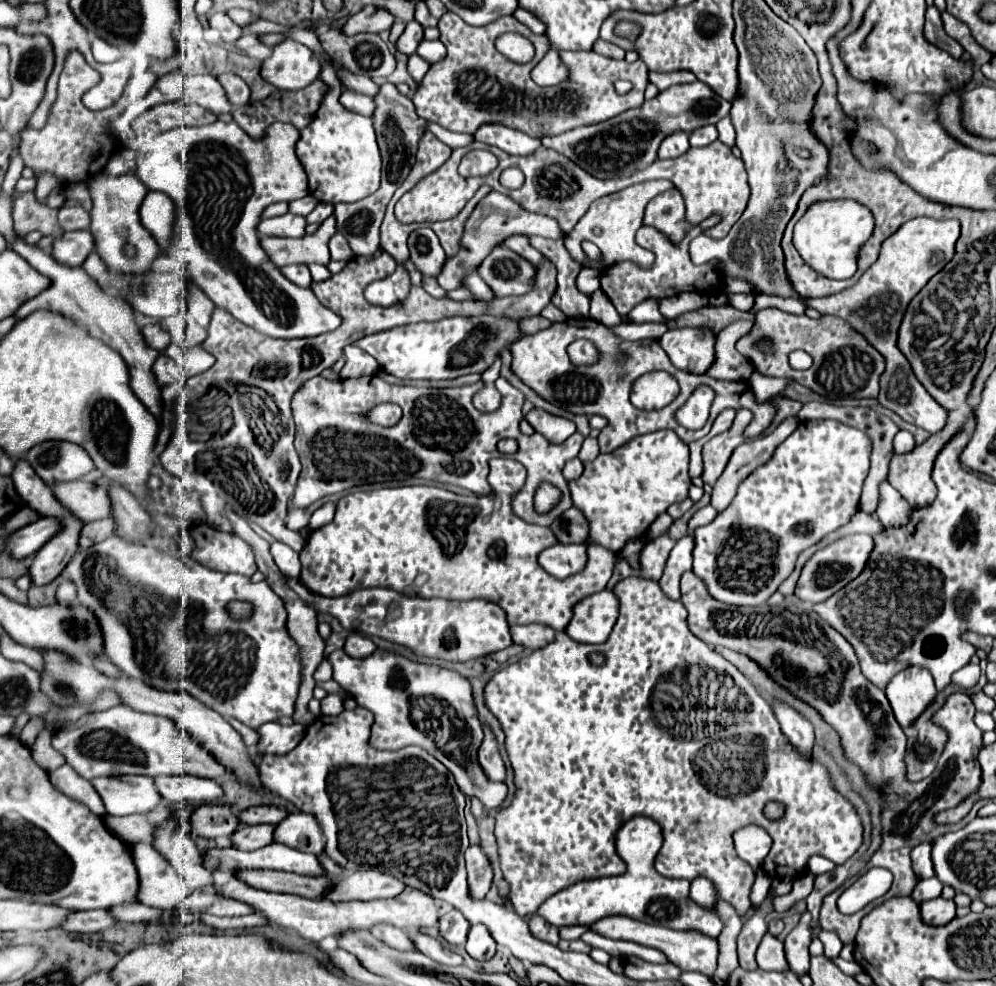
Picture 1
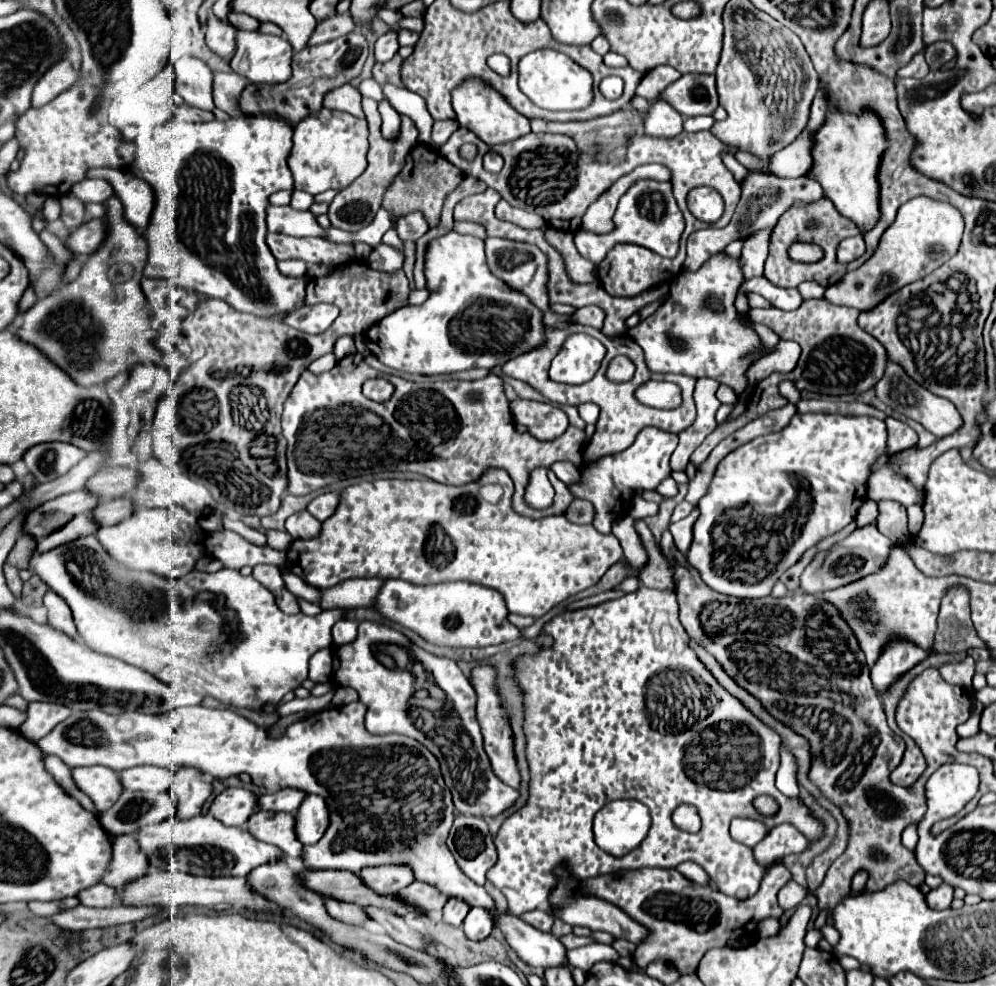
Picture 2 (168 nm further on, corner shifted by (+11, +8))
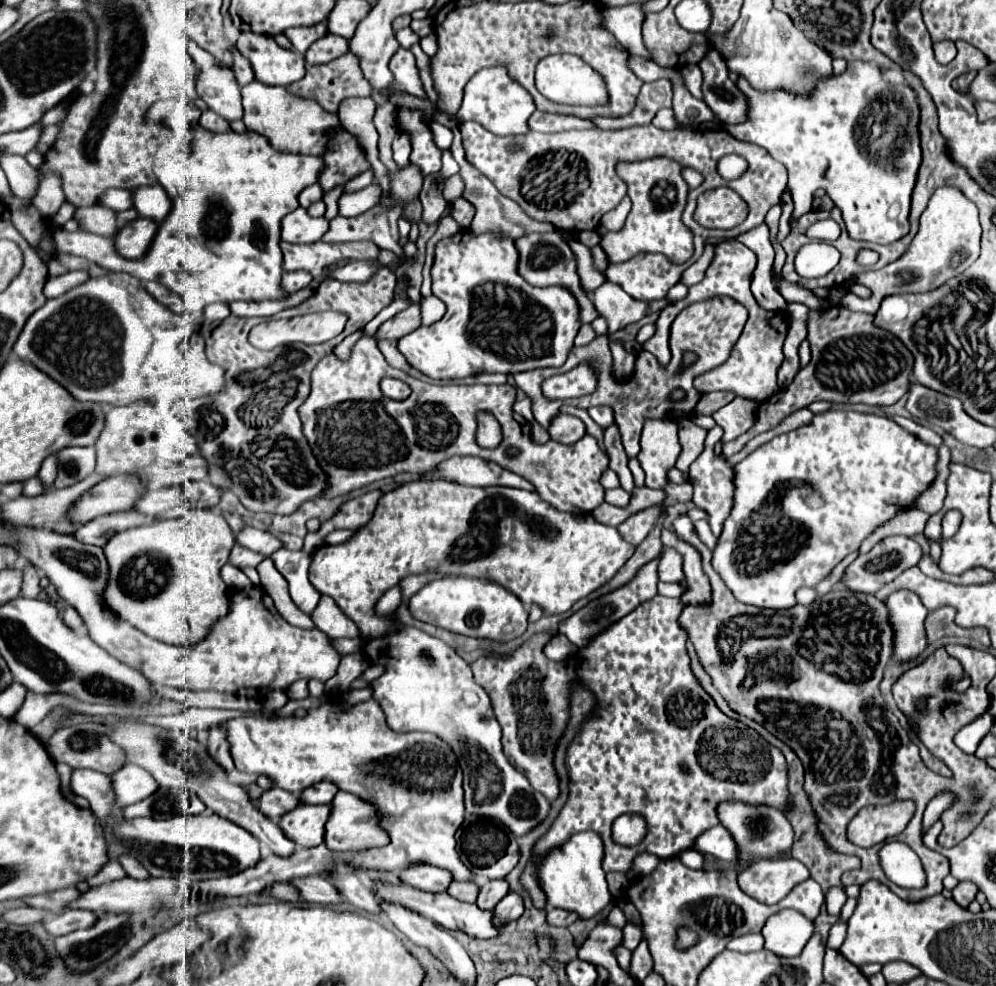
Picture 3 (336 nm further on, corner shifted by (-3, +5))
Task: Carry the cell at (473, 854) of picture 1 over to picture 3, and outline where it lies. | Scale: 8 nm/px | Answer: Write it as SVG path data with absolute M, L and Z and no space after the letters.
M467 816L465 822L461 824L459 830L459 848L461 848L461 856L465 860L465 866L481 878L487 880L495 880L495 878L505 878L519 862L521 852L517 846L515 836L511 834L511 830L493 818L481 818L481 816Z

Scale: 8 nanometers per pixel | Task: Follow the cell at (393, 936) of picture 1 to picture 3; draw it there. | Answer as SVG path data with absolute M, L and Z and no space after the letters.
M313 874L307 878L293 878L291 884L299 890L299 896L307 902L313 902L313 904L341 902L339 890L335 890L335 886L331 886L331 882L327 882L327 878L323 878L319 874Z

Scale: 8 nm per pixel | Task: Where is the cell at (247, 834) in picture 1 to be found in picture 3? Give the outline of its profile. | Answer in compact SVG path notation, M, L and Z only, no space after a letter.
M303 804L291 810L291 814L285 814L281 818L281 828L295 844L301 844L305 848L319 846L323 842L325 824L331 816L331 804Z

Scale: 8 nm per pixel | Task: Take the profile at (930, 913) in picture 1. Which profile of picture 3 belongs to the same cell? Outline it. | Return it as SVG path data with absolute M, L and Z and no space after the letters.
M959 882L959 884L957 884L957 888L953 890L953 898L955 898L955 902L957 902L959 906L967 908L967 906L969 906L969 902L973 902L973 900L975 900L977 892L979 892L977 884L973 884L973 882Z

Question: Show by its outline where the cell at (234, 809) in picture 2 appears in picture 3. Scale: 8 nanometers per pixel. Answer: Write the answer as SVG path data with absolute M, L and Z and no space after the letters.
M271 788L263 792L261 800L257 802L259 810L263 810L263 814L267 814L273 820L281 820L283 814L295 810L299 804L301 804L301 798L297 794L281 790L281 788Z

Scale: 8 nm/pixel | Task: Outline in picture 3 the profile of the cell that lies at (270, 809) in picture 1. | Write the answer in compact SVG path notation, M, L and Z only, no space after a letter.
M317 782L313 786L309 786L303 792L303 802L305 804L327 804L335 798L335 794L339 792L339 786L333 782Z

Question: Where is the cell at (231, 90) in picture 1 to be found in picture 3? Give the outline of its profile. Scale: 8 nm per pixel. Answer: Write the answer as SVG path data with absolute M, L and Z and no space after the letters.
M253 80L241 88L241 94L245 108L243 122L247 130L265 136L275 150L321 156L327 152L329 132L341 128L337 112L327 112L317 102L291 94L283 86L263 86L263 82Z

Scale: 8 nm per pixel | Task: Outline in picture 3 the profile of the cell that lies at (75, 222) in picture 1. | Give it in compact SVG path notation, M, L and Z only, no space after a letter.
M101 204L97 206L87 206L87 208L77 208L73 218L77 220L79 228L91 234L99 236L115 236L119 226L117 226L117 212L111 208L105 208Z

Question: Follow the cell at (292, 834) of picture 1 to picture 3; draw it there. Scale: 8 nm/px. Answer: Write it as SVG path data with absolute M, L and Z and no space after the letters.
M339 792L331 804L335 806L335 814L331 814L331 818L327 822L327 832L325 832L325 846L329 850L333 850L333 852L363 852L363 850L385 846L389 842L385 828L381 828L379 808L375 804L365 802L359 796L349 794L349 792Z

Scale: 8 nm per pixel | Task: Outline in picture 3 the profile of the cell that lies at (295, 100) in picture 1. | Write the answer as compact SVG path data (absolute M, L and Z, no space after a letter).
M349 52L343 58L335 58L335 62L329 62L327 66L307 68L303 80L291 84L289 90L293 94L319 102L331 112L337 112L337 106L343 98L371 96L373 88L363 78L357 58L353 58Z

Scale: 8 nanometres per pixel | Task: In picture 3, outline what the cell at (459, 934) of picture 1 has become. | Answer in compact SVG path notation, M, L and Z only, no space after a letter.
M487 880L481 884L481 892L477 898L477 904L483 906L483 910L491 910L497 906L497 902L507 894L507 880Z

